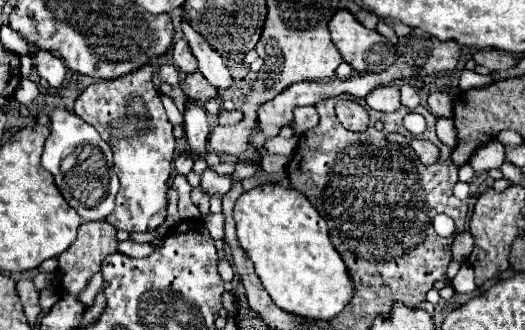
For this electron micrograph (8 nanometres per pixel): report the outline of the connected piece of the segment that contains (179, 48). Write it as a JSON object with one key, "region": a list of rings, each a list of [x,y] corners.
{"region":[[[182,38],[174,44],[174,50],[172,50],[172,56],[174,56],[174,66],[186,74],[192,74],[198,70],[196,66],[196,58],[188,46],[188,42]]]}

